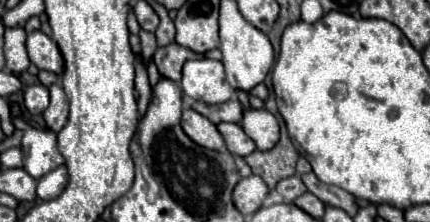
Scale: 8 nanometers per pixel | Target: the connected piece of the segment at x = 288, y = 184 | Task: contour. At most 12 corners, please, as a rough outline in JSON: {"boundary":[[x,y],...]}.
{"boundary":[[299,175],[279,181],[275,189],[293,203],[307,193]]}

